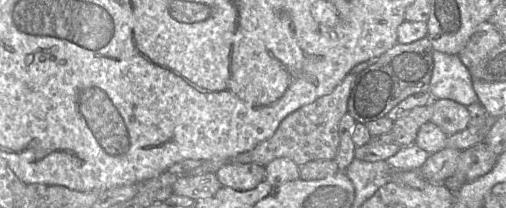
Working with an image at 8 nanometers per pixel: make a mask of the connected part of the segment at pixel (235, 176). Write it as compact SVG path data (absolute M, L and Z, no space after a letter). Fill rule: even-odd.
M256 163L224 164L215 174L222 186L237 191L252 190L266 178L265 167Z

